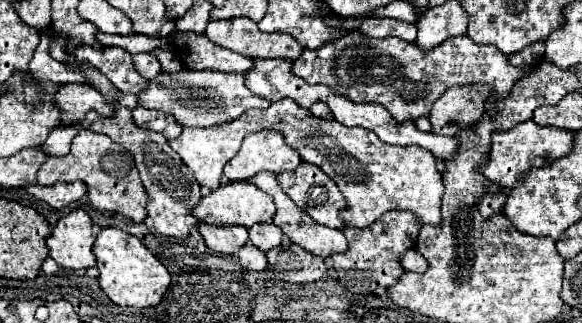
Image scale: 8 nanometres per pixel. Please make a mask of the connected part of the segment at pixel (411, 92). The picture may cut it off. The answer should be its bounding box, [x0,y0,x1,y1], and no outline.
[293,30,535,124]

